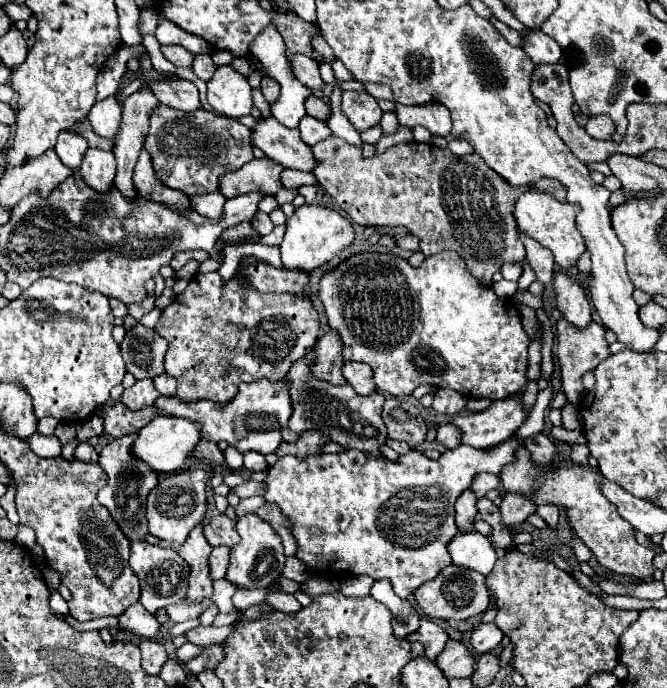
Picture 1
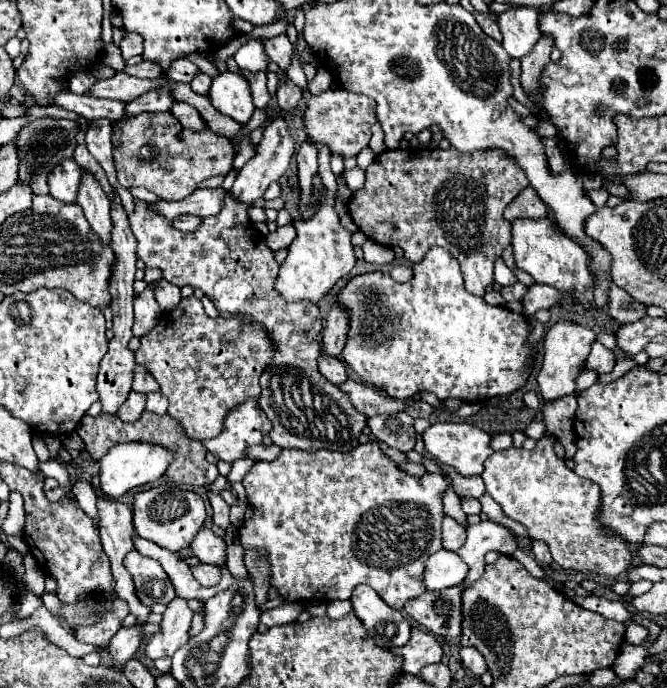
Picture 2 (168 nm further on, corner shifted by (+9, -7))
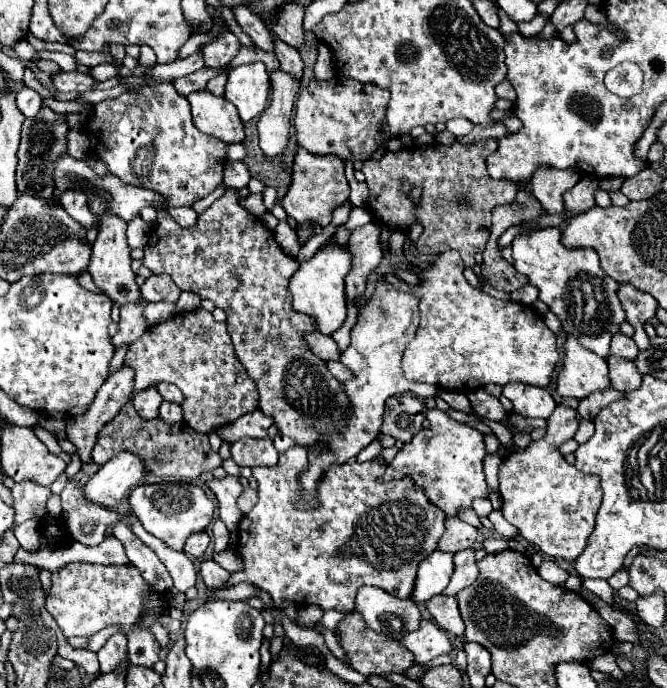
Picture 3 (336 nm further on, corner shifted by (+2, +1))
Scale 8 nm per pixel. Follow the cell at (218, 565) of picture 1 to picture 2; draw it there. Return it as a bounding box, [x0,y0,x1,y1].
[192,564,220,586]

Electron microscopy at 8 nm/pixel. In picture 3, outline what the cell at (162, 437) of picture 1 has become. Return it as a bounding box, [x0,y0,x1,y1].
[83,450,145,506]

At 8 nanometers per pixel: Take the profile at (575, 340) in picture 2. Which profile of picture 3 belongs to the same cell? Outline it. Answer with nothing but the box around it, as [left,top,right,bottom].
[555,334,611,398]

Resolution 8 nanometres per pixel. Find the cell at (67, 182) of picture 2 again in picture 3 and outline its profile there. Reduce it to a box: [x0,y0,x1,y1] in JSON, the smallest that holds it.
[59,190,97,228]

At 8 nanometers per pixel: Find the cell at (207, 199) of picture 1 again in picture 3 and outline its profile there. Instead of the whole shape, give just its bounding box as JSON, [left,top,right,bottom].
[167,206,197,228]

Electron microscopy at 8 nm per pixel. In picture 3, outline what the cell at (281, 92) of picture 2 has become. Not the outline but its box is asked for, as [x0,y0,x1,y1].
[275,38,303,80]

